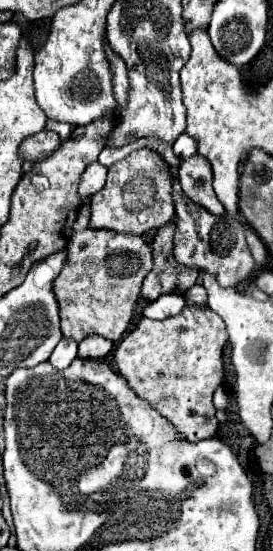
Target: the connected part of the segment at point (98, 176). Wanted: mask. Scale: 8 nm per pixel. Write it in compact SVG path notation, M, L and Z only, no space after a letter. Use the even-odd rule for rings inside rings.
M95 161L84 170L80 184L78 184L78 192L80 192L80 200L82 204L88 204L90 198L104 186L107 177L107 168L104 168L100 162Z

